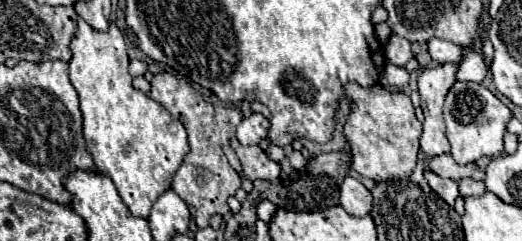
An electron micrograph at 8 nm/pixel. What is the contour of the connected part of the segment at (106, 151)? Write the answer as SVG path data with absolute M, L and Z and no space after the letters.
M78 19L78 33L72 39L72 59L70 59L70 83L80 95L80 109L82 109L82 133L86 141L86 149L90 151L96 171L110 177L122 197L122 201L128 205L130 213L134 217L148 217L154 201L170 189L172 177L182 165L186 153L190 151L186 129L184 125L174 119L160 103L144 95L142 91L132 87L132 77L128 73L128 51L124 37L120 29L112 23L106 33L94 31L84 19Z

